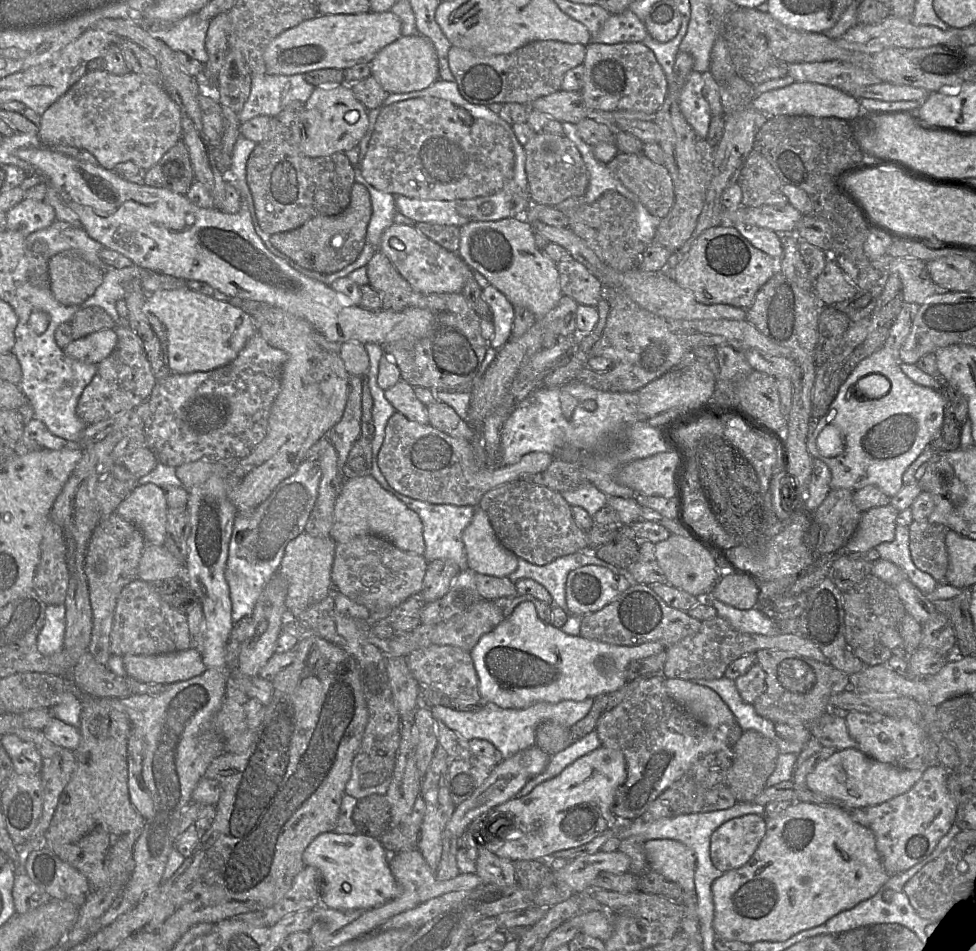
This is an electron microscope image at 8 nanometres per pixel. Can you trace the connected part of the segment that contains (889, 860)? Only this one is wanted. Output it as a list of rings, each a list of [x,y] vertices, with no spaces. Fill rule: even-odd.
[[[941,764],[930,766],[908,792],[884,803],[849,812],[855,822],[874,833],[877,851],[890,877],[926,859],[955,825],[957,805],[947,788],[948,776],[949,771]]]

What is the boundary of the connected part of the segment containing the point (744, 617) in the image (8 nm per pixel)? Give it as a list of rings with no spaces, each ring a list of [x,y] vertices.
[[[702,597],[702,600],[710,603],[717,610],[718,615],[728,620],[739,632],[767,636],[780,634],[777,624],[757,607],[740,610],[713,597]]]

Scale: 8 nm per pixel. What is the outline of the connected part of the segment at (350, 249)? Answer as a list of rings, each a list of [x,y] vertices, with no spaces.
[[[355,182],[349,206],[339,215],[316,216],[297,229],[272,234],[270,242],[302,268],[331,274],[356,261],[367,243],[367,229],[372,216],[371,197],[366,187]]]

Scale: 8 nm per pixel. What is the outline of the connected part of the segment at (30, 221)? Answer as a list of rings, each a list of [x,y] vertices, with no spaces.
[[[24,198],[21,202],[6,212],[7,229],[18,231],[25,237],[49,227],[56,220],[55,210],[43,200]]]

